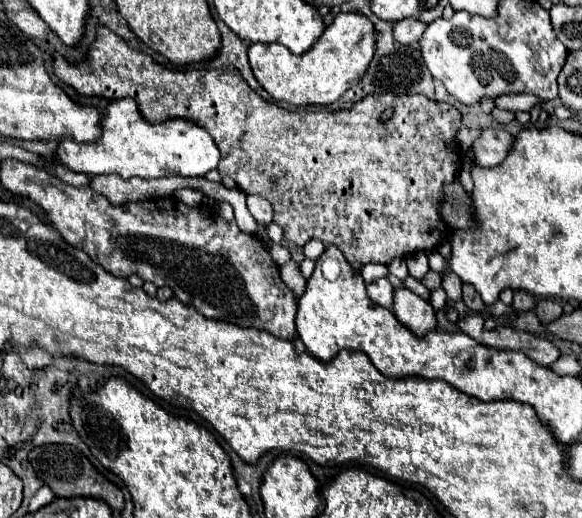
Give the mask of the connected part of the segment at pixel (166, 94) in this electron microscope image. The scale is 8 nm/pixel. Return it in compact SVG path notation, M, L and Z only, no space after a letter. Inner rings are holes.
M105 27L97 31L97 41L91 45L85 63L73 67L63 57L55 57L55 75L63 83L75 87L81 95L135 99L141 115L149 123L183 117L205 127L221 149L219 173L229 175L243 193L261 195L273 205L273 221L283 229L283 241L297 247L303 247L311 239L319 239L325 247L335 245L355 271L361 271L367 263L387 265L397 255L407 257L421 251L433 251L449 235L439 205L445 201L443 187L455 181L457 163L461 159L455 137L461 127L461 113L449 103L439 103L425 95L387 93L367 95L351 109L293 113L261 99L233 67L213 71L173 71L159 65L149 55L131 49L119 35ZM387 109L393 109L393 115L391 119L381 121L381 115ZM271 177L277 179L277 187L271 185ZM325 193L333 195L327 207L319 197Z

